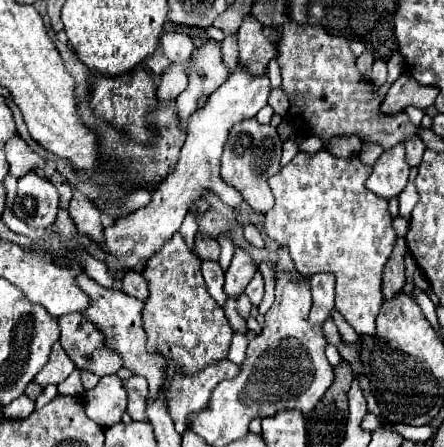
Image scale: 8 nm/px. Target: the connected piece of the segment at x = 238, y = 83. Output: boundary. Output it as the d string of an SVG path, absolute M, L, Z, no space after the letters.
M237 66L237 70L227 78L227 82L209 96L207 104L189 118L187 140L183 144L181 160L175 172L153 192L153 198L145 208L139 208L127 218L121 218L113 226L105 228L105 242L99 246L107 254L105 262L109 264L109 272L115 278L121 278L123 272L133 270L139 262L147 262L165 242L171 240L171 236L181 228L189 202L195 200L201 190L209 188L225 204L241 206L243 202L241 194L233 190L229 184L225 184L219 176L219 158L229 134L227 130L239 120L253 118L267 104L267 98L269 98L269 78L253 76L241 66Z

